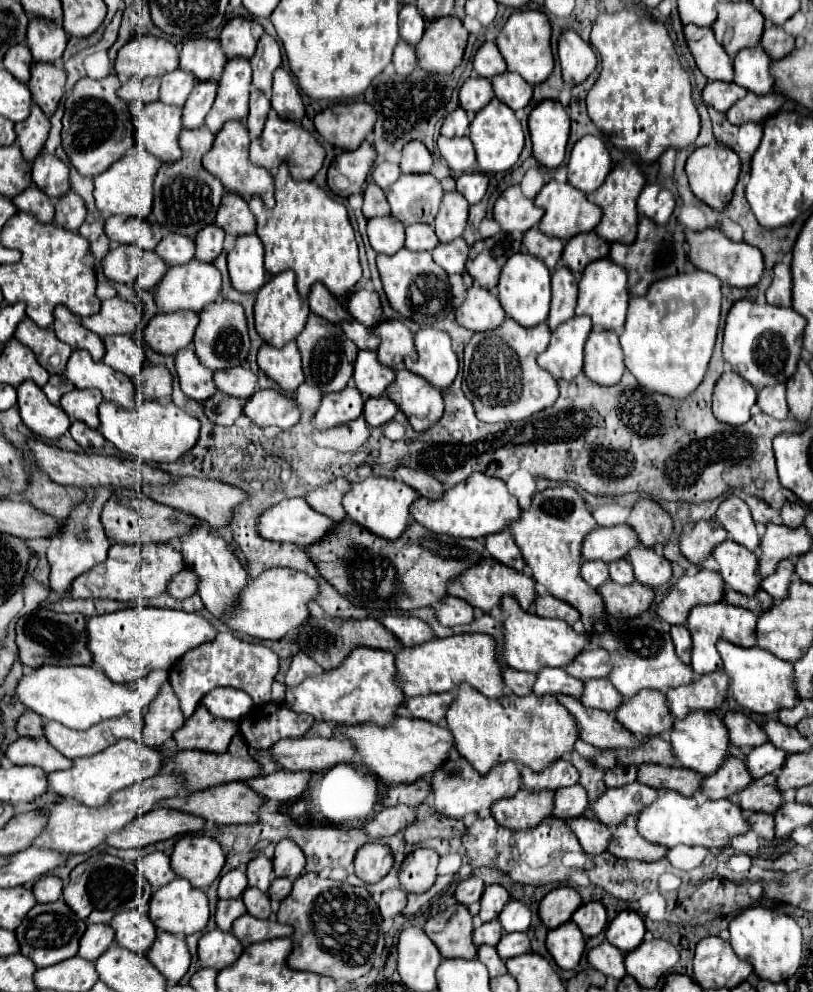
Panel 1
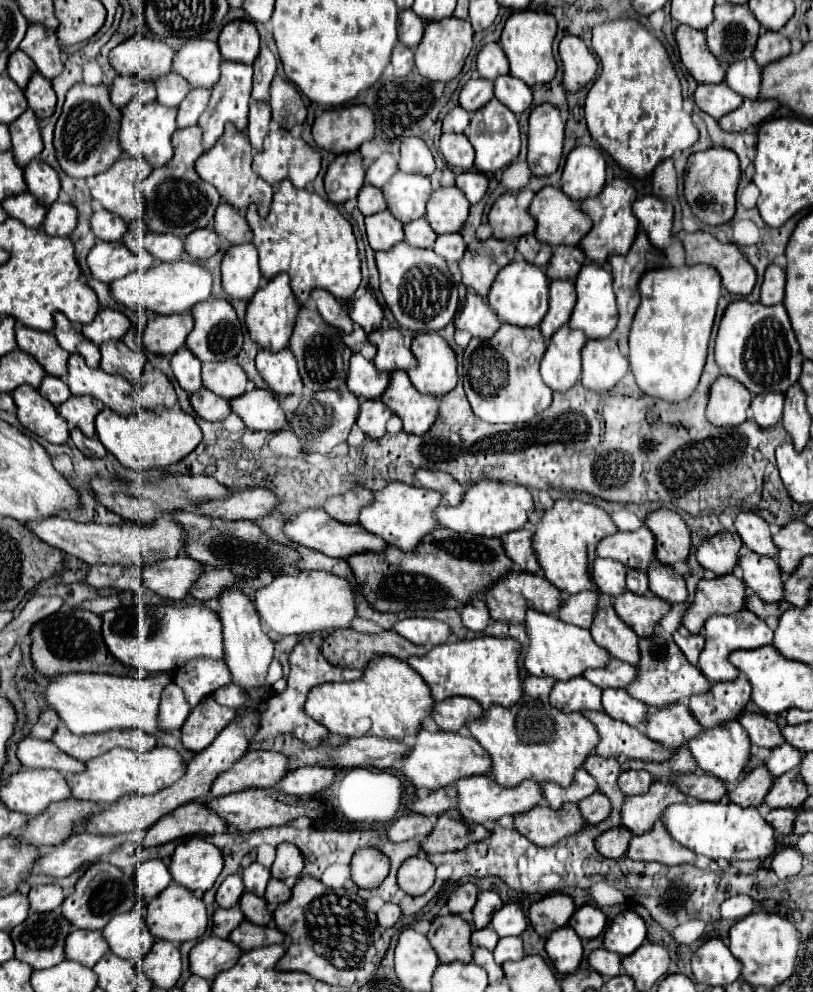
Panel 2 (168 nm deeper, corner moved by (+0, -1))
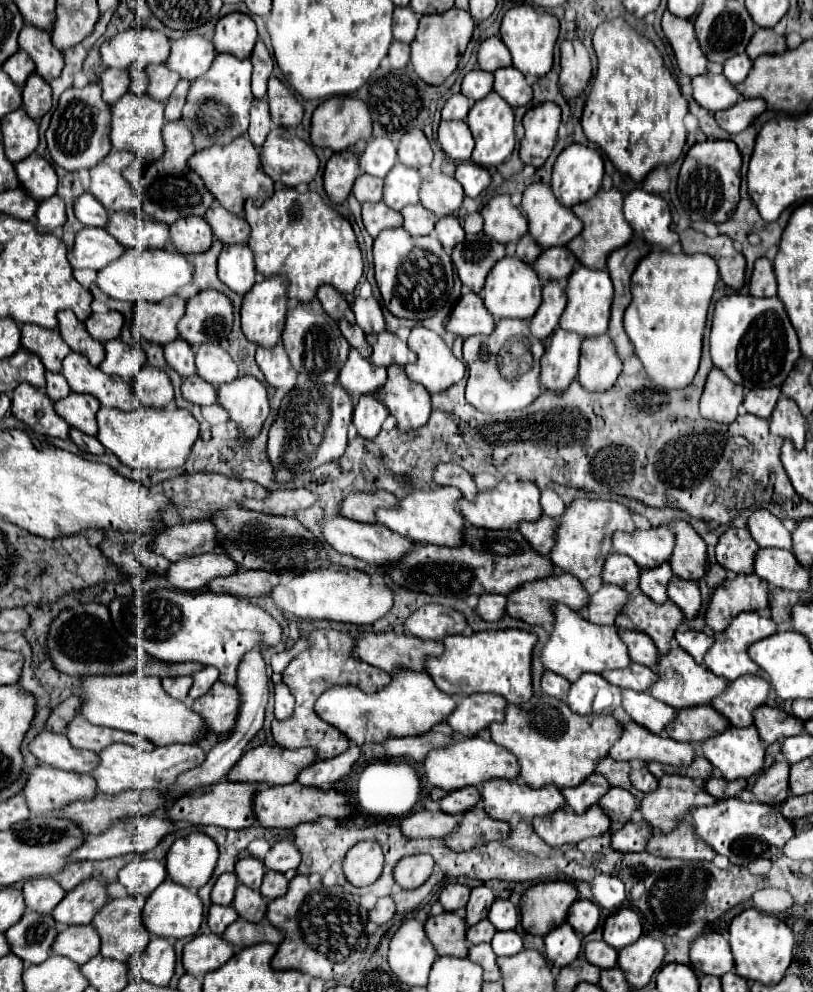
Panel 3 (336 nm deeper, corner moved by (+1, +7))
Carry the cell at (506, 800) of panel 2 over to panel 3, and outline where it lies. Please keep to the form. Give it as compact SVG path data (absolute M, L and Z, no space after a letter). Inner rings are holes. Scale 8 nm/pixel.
M491 779L483 783L481 795L487 815L501 821L509 821L513 815L531 821L533 817L549 815L567 807L563 793L553 785L533 789L519 781Z

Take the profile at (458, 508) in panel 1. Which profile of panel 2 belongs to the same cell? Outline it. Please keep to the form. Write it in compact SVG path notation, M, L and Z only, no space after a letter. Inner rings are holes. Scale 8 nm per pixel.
M478 479L462 497L456 507L440 505L434 517L440 527L454 529L456 533L474 533L484 537L500 537L504 533L522 529L528 521L528 509L532 509L532 495L522 485L506 485L496 479Z

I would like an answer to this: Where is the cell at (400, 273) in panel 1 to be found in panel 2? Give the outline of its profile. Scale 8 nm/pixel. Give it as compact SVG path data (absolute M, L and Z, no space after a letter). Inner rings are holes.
M402 241L386 253L378 251L376 265L380 271L380 291L400 327L412 329L416 333L438 331L454 319L458 309L456 281L448 271L446 261L432 249L416 249Z

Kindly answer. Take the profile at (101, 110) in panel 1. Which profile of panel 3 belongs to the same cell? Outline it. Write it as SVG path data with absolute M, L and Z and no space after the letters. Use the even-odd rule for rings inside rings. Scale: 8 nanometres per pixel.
M89 83L83 89L75 87L67 89L59 97L57 109L53 111L49 129L45 133L51 159L59 167L69 171L91 169L111 151L109 123L111 123L111 107L101 99L101 87L97 83Z

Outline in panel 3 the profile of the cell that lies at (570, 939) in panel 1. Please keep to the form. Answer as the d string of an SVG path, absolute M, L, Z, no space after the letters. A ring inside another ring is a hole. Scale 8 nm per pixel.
M563 923L545 935L545 955L555 967L565 967L573 963L579 955L579 949L581 939L569 923Z

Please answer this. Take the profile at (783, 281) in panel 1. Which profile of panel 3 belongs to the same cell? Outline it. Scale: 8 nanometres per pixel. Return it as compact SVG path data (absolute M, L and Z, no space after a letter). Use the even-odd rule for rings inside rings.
M761 257L755 261L749 291L753 297L775 297L777 281L775 281L775 273L773 273L773 263L769 259Z

